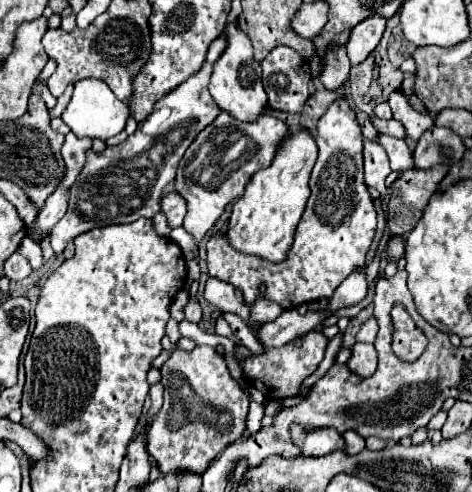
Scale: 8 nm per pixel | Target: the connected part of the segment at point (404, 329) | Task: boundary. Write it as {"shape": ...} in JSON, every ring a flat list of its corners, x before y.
{"shape":[[394,304,390,316,392,316,392,324,394,324,394,334,392,334,394,354,406,362,416,360,428,344,426,336,414,324,414,320,408,316,408,312,402,304]]}

